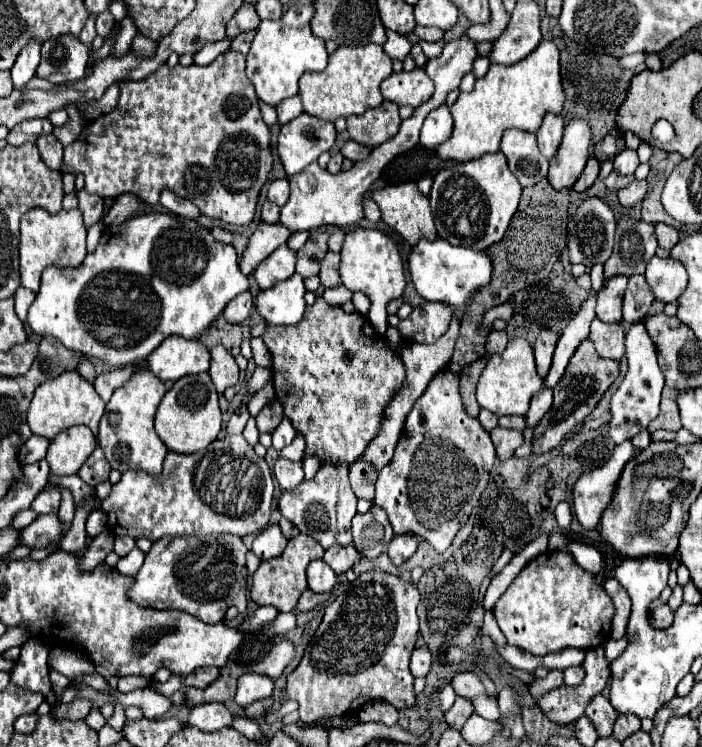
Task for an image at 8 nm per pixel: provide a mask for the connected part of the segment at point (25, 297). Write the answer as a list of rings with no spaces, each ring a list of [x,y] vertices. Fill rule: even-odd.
[[[20,288],[16,294],[14,294],[14,304],[16,304],[16,314],[18,314],[18,318],[24,322],[26,320],[26,314],[28,314],[28,308],[30,308],[30,304],[34,302],[34,292],[32,290],[28,290],[28,288]]]

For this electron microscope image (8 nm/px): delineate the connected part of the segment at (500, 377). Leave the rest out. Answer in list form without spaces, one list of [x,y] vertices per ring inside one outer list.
[[[516,338],[508,342],[502,354],[492,354],[488,358],[476,386],[476,400],[480,408],[486,408],[496,416],[510,416],[510,414],[524,416],[524,412],[528,412],[530,398],[540,390],[540,386],[542,386],[542,378],[536,372],[534,350],[524,338]]]

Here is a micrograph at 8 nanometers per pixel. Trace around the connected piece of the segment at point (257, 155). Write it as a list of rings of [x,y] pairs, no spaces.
[[[228,50],[224,54],[220,54],[212,64],[208,66],[198,66],[198,64],[192,64],[188,68],[184,66],[174,66],[170,68],[168,64],[162,64],[152,76],[144,78],[144,80],[138,80],[138,82],[122,82],[120,84],[120,98],[118,98],[118,106],[104,114],[104,116],[98,116],[92,120],[92,124],[86,124],[80,132],[80,136],[76,138],[76,142],[64,146],[64,160],[62,160],[62,166],[60,166],[60,172],[62,174],[82,174],[84,180],[86,180],[86,190],[92,192],[92,194],[98,194],[102,198],[116,198],[120,194],[134,194],[140,202],[148,204],[148,206],[154,206],[158,204],[160,200],[160,192],[164,188],[172,190],[176,196],[180,198],[186,198],[190,200],[192,204],[196,204],[204,216],[212,218],[212,220],[222,220],[226,224],[236,224],[236,226],[244,226],[244,224],[250,224],[252,222],[252,214],[256,210],[256,202],[258,202],[258,194],[260,194],[260,188],[264,186],[264,182],[268,180],[268,172],[272,168],[272,150],[270,150],[270,128],[264,124],[262,120],[262,114],[260,114],[260,108],[258,108],[258,96],[252,88],[252,82],[246,78],[246,72],[244,72],[244,56],[240,52],[234,52],[234,50]]]

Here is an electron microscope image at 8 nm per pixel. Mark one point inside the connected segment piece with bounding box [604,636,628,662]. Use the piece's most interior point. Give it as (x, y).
(614, 648)

